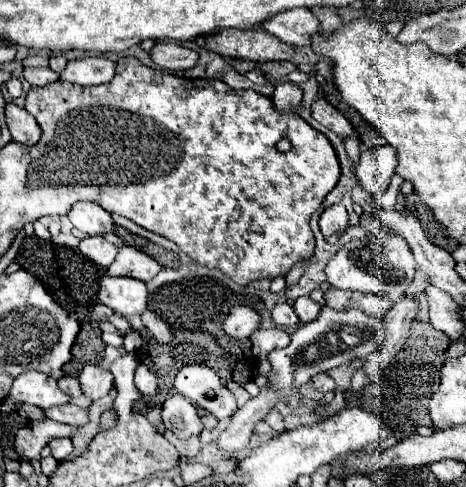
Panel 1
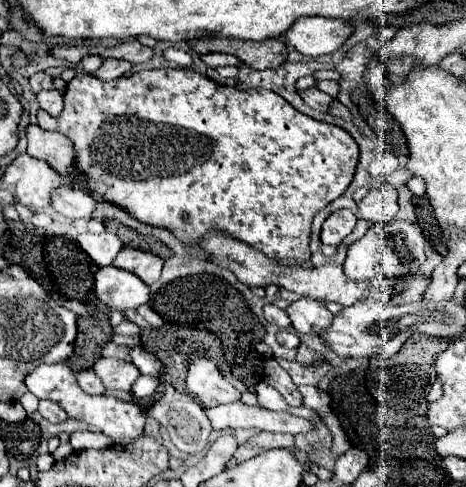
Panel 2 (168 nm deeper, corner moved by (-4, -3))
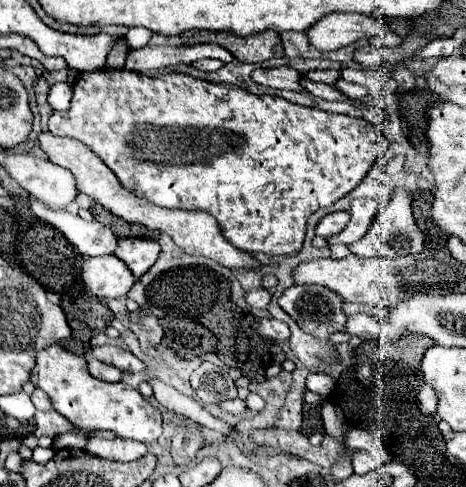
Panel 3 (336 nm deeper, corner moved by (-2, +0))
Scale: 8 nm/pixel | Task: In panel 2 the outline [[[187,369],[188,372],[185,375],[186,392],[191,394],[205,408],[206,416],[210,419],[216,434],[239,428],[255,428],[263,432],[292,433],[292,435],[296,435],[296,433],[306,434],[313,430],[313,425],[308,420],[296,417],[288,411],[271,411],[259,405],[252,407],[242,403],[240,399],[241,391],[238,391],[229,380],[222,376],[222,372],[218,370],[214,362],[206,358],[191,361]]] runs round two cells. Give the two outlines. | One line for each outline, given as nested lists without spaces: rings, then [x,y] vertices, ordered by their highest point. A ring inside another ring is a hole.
[[[200,358],[191,361],[187,369],[186,392],[191,394],[203,408],[241,402],[241,391],[222,376],[222,372],[214,362]]]
[[[242,402],[222,404],[217,407],[205,408],[214,433],[239,428],[255,428],[265,432],[304,433],[313,430],[308,420],[296,417],[288,411],[271,411],[268,408],[248,406]]]

